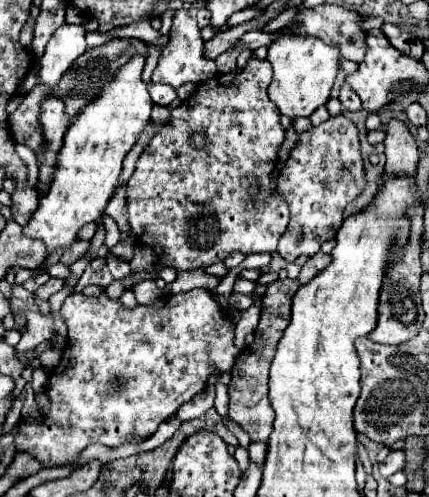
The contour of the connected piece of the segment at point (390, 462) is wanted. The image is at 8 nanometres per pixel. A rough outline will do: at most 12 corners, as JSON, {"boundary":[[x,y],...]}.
{"boundary":[[393,450],[379,464],[383,478],[403,470],[405,452]]}

